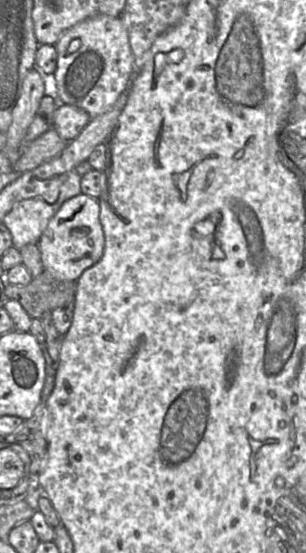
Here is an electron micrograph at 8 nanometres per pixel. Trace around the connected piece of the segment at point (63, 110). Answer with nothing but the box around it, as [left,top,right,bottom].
[53,103,91,142]

